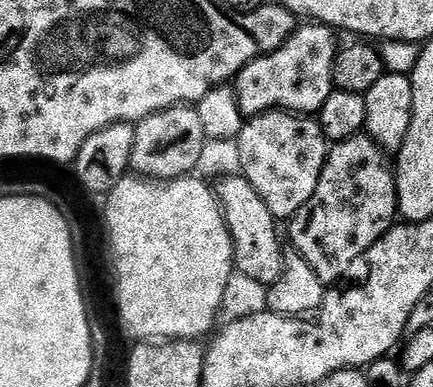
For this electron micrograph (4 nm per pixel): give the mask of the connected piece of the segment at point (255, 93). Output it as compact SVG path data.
M312 21L297 26L278 50L246 64L234 80L240 112L246 117L264 111L286 111L309 117L319 113L334 89L332 78L338 42L332 35L335 35L333 28L325 27L323 23Z

